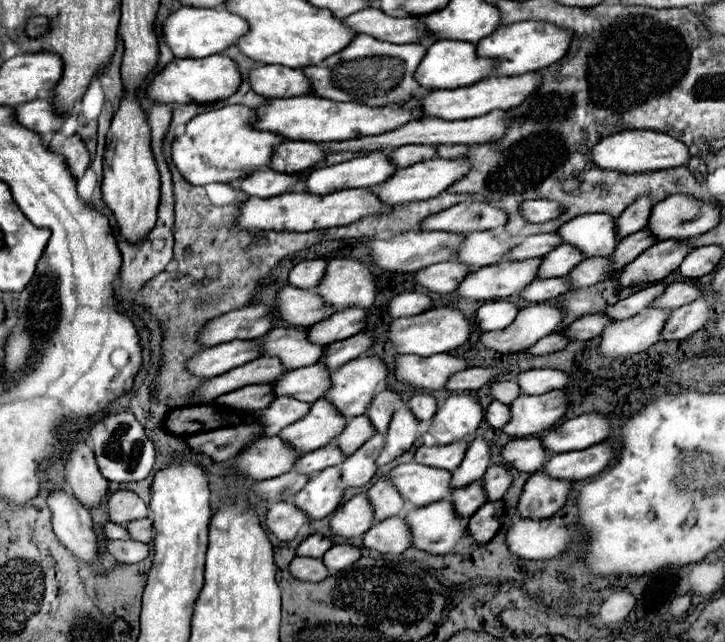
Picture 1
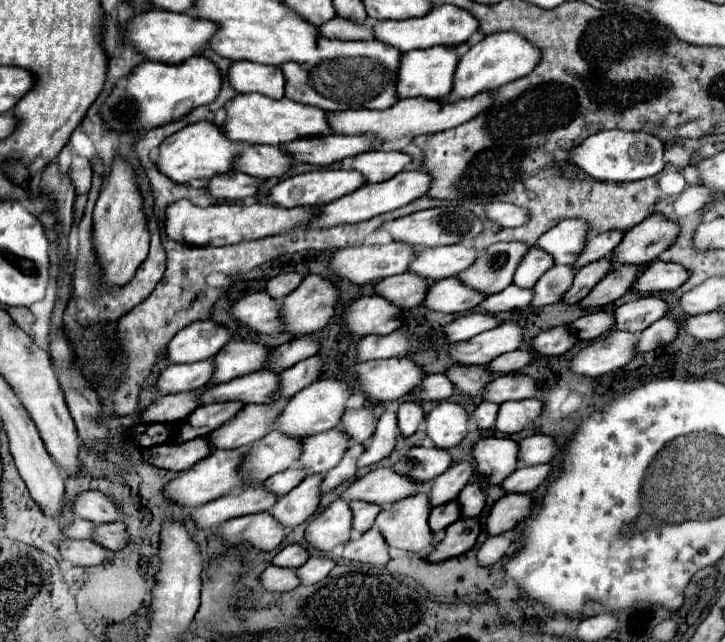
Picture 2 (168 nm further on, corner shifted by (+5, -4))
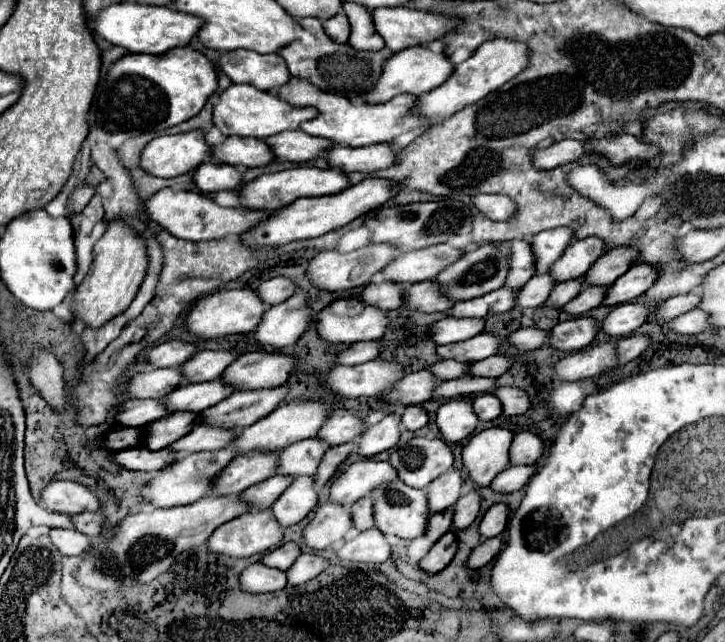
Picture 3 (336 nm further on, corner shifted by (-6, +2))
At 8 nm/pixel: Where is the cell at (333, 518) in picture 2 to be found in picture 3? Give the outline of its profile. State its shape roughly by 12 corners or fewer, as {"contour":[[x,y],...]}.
{"contour":[[327,502],[303,528],[307,548],[325,550],[351,528],[349,508]]}

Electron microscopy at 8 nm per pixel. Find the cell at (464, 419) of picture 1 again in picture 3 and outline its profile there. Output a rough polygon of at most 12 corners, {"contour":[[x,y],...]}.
{"contour":[[447,400],[437,428],[447,442],[473,434],[479,418],[467,400]]}

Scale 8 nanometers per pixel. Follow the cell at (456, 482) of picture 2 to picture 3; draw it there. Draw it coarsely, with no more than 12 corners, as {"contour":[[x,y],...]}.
{"contour":[[451,468],[427,486],[431,512],[451,508],[463,486],[461,470]]}

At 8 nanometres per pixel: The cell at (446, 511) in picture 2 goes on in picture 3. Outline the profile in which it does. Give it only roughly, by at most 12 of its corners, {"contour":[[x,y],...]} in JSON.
{"contour":[[451,510],[431,514],[425,536],[437,542],[451,528]]}

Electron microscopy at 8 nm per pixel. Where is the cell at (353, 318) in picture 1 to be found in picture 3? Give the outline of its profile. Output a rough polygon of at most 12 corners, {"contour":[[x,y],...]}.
{"contour":[[247,352],[219,380],[235,390],[277,388],[295,360]]}

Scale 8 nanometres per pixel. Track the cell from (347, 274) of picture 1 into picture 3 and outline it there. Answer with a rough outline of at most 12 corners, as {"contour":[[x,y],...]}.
{"contour":[[305,294],[265,310],[255,340],[285,348],[299,340],[313,312]]}

